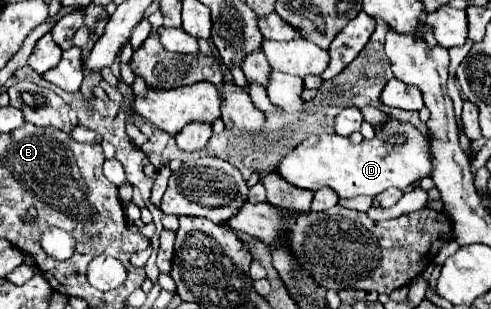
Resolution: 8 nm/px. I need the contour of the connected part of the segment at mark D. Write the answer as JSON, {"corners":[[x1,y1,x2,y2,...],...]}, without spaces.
{"corners":[[389,118,375,134,375,138,363,140,357,146,339,134,309,136,277,164,277,170,281,176,285,176,287,182,299,188,315,192,323,186,329,186,339,194,339,198,353,198,361,194,375,198,391,186,407,190,413,184,419,184,423,178,431,178,431,138,427,130,417,128,411,122]]}

